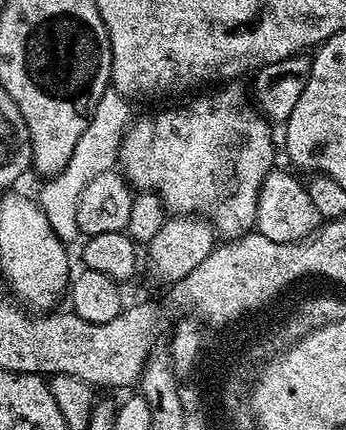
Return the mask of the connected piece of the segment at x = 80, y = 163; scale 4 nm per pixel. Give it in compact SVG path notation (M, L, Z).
M92 123L84 127L84 135L80 135L80 143L76 143L76 151L72 151L72 159L68 159L68 167L60 171L55 177L43 180L42 190L36 194L39 207L44 211L48 223L56 231L56 235L63 241L73 242L73 237L79 236L76 223L76 207L80 203L80 195L92 179L101 173L109 173L118 165L118 148L122 146L123 126L98 125Z

